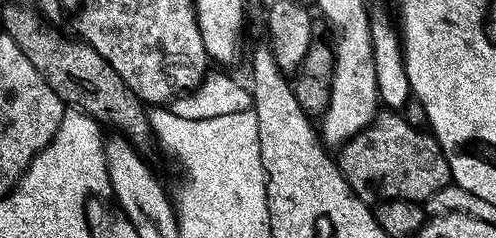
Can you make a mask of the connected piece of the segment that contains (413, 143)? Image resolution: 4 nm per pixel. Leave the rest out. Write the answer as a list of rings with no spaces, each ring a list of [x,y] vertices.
[[[379,112],[359,134],[340,147],[336,161],[347,184],[361,202],[406,201],[425,204],[440,188],[451,185],[448,160],[433,134],[417,130],[398,112]]]

